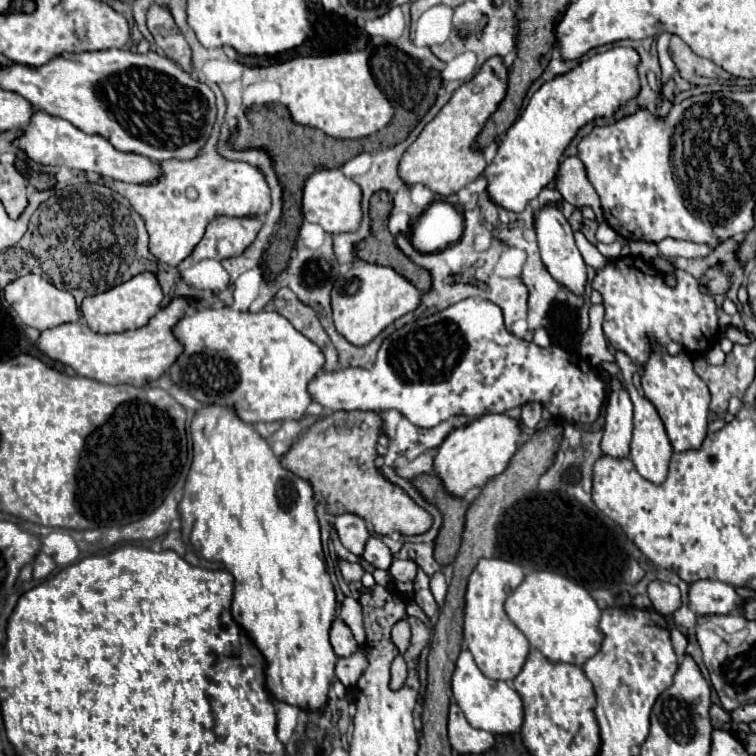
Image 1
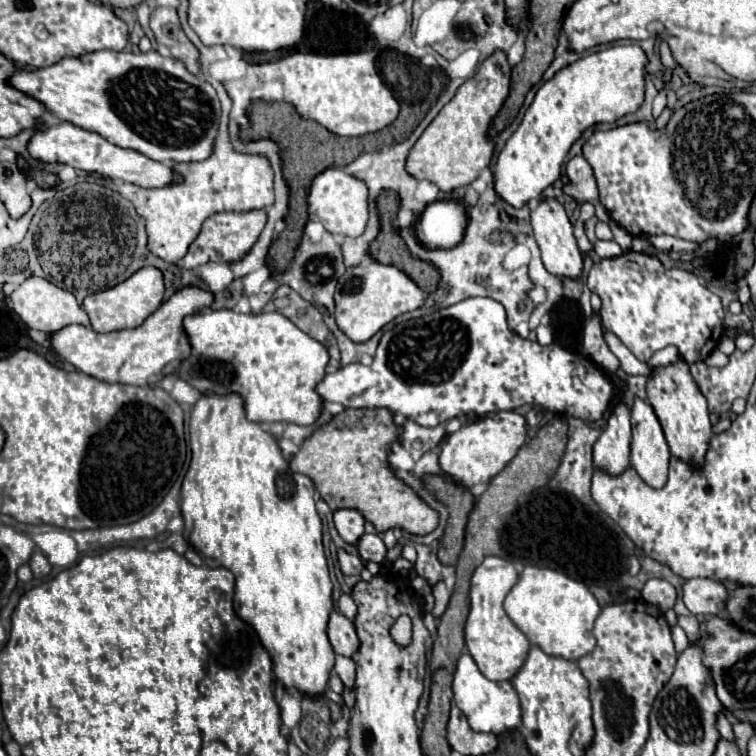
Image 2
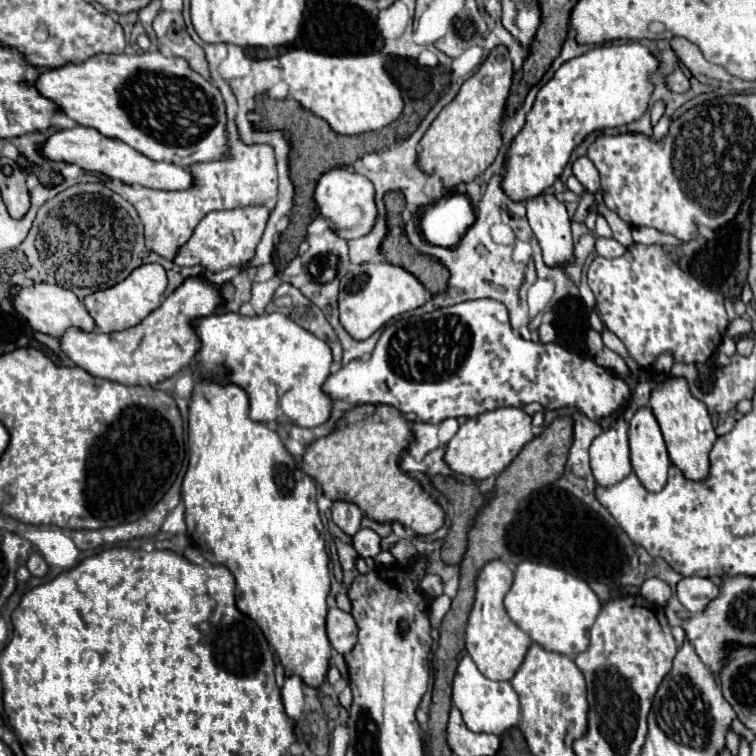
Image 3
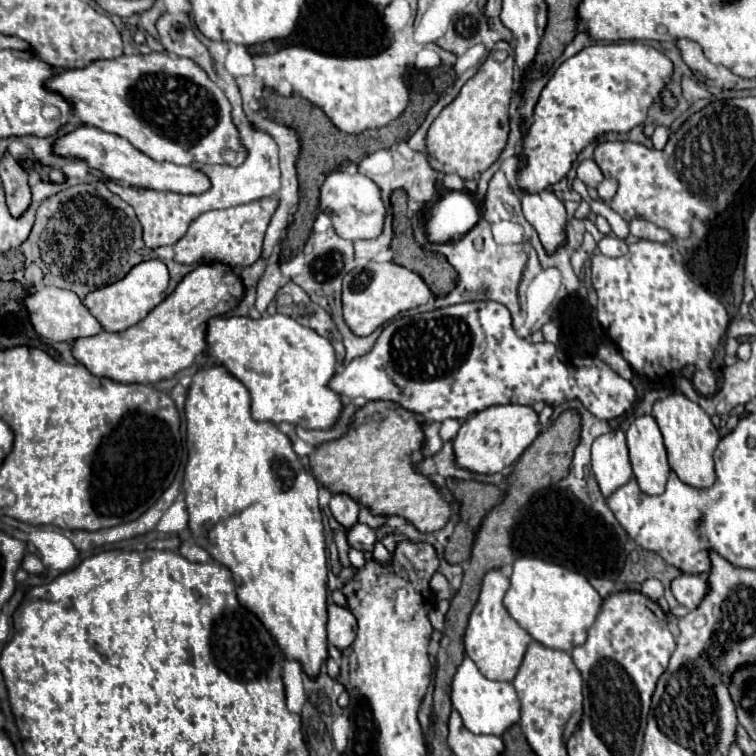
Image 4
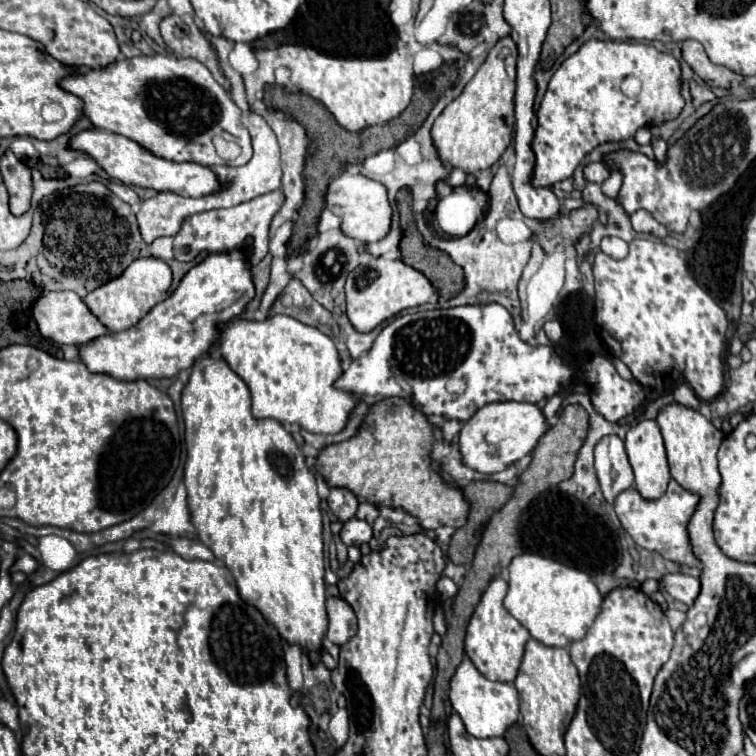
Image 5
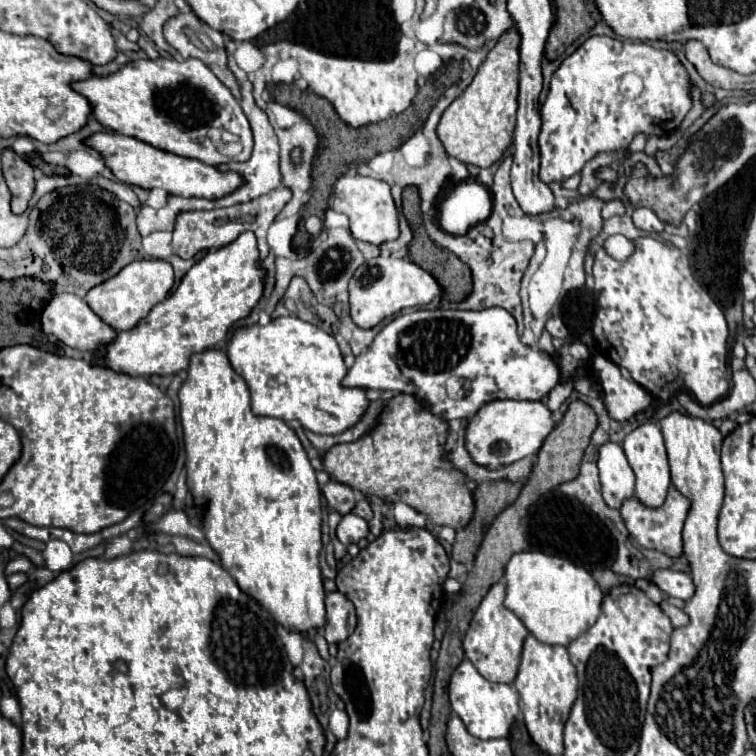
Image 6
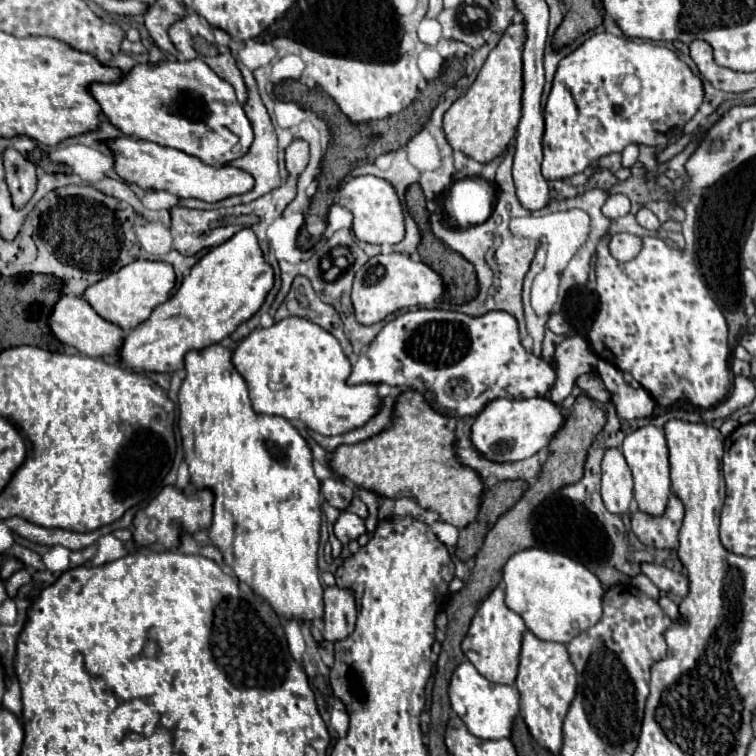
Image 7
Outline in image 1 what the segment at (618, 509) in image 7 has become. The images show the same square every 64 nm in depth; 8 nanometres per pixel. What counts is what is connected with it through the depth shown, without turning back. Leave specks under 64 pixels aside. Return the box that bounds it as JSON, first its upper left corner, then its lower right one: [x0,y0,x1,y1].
[602,378,632,458]

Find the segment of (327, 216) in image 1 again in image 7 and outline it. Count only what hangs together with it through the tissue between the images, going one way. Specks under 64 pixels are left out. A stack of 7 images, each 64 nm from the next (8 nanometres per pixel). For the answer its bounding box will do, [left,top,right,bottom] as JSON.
[336,176,406,246]

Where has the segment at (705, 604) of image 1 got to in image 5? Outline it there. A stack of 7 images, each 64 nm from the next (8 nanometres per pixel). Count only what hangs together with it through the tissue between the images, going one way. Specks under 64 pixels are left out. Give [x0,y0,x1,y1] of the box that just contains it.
[660,572,700,606]

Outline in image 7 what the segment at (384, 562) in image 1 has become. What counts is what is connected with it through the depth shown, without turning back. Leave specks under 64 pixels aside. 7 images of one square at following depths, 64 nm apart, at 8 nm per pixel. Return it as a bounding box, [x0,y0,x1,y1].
[334,512,366,544]

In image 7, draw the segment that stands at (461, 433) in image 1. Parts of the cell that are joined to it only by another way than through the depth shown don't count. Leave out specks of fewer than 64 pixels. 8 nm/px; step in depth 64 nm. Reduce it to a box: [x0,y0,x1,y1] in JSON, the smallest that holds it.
[472,398,566,462]

